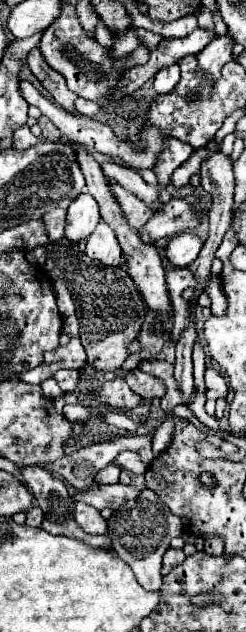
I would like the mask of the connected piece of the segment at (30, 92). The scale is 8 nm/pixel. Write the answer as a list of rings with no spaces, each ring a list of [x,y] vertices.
[[[21,81],[21,91],[23,91],[23,99],[25,99],[29,105],[37,107],[43,115],[47,115],[47,117],[57,125],[57,129],[63,133],[63,137],[69,139],[69,141],[81,143],[81,145],[85,145],[85,147],[89,147],[89,149],[95,149],[95,151],[99,151],[99,153],[105,153],[105,155],[109,155],[109,157],[121,157],[121,159],[125,159],[127,163],[131,163],[133,167],[139,167],[139,169],[153,169],[155,157],[163,151],[163,141],[165,141],[165,137],[163,137],[163,135],[159,133],[159,129],[155,129],[155,127],[147,127],[147,129],[145,129],[145,149],[141,151],[141,149],[135,149],[135,147],[133,147],[131,143],[127,143],[127,141],[119,141],[117,135],[111,131],[109,125],[105,125],[105,123],[101,123],[101,121],[95,121],[95,119],[89,119],[89,117],[85,117],[85,115],[79,115],[79,113],[65,111],[63,107],[55,105],[53,101],[49,101],[47,97],[43,97],[29,81]]]

